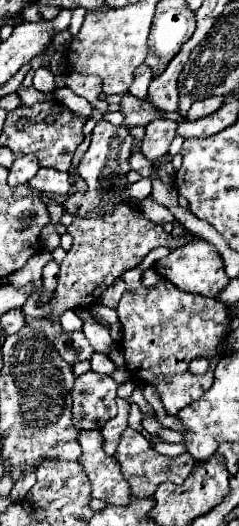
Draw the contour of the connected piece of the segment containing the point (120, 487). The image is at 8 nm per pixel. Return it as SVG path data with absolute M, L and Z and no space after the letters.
M80 430L78 442L82 446L80 464L84 466L84 472L88 472L92 496L108 504L128 504L130 486L122 478L118 462L102 450L100 430Z

